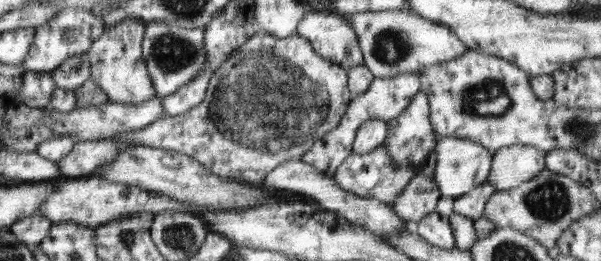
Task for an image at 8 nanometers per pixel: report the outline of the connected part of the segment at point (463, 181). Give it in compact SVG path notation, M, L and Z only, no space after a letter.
M444 136L436 144L435 168L433 180L440 190L441 198L464 197L477 186L489 179L492 172L493 152L481 143L456 138L456 136Z

